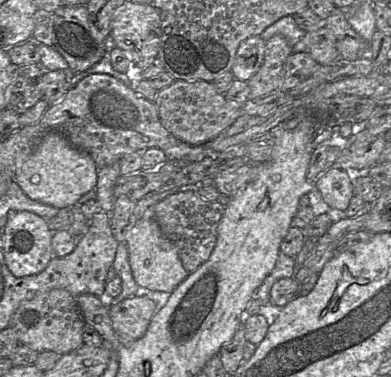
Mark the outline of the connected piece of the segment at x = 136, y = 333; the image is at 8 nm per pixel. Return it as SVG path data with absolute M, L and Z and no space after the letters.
M132 296L109 304L108 310L119 343L131 344L144 336L157 307L146 296Z

